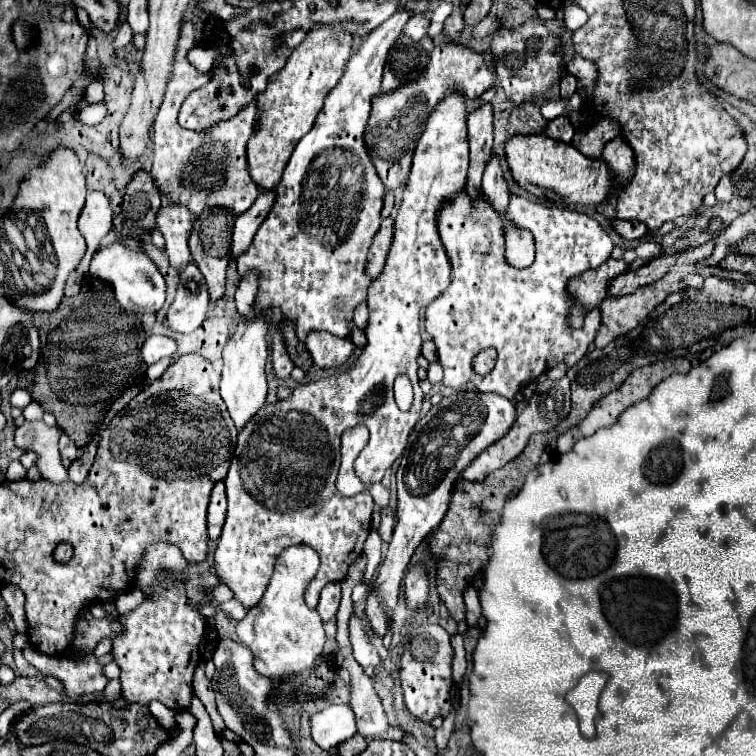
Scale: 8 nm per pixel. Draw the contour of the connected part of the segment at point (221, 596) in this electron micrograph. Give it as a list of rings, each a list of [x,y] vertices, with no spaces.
[[[218,585],[218,587],[214,587],[214,589],[204,589],[204,593],[208,593],[208,595],[216,597],[216,601],[218,601],[218,603],[232,599],[232,591],[230,591],[226,585]]]

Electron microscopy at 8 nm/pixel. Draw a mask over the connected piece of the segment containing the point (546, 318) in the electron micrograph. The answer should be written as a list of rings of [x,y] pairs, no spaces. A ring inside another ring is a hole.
[[[462,189],[456,199],[442,205],[436,225],[440,241],[452,265],[452,283],[444,291],[444,295],[428,305],[424,327],[436,343],[438,361],[444,367],[444,385],[452,389],[462,389],[464,385],[472,383],[482,393],[498,393],[516,403],[516,395],[528,381],[540,377],[544,371],[552,369],[558,363],[574,367],[586,355],[600,329],[600,307],[594,307],[584,315],[582,329],[572,329],[568,317],[576,301],[568,293],[568,281],[588,269],[600,267],[612,255],[612,237],[596,219],[564,207],[546,207],[524,197],[510,197],[508,209],[504,209],[504,213],[496,213],[492,209],[492,203],[486,201],[482,193],[478,195],[478,199],[472,199],[468,197],[466,189]],[[508,221],[512,221],[512,225],[528,229],[534,235],[536,259],[530,267],[516,269],[508,265],[508,261],[504,261],[504,225],[508,225]],[[488,347],[494,347],[498,351],[498,361],[492,373],[480,377],[472,371],[472,357]]]

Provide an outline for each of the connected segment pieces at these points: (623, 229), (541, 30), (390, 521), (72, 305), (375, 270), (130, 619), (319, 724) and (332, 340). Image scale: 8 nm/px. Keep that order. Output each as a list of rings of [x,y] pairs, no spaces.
[[[612,221],[614,229],[626,239],[640,239],[648,233],[648,227],[640,221]]]
[[[528,19],[520,29],[500,29],[500,35],[492,39],[494,69],[500,77],[500,87],[504,89],[508,101],[522,105],[532,97],[546,99],[554,85],[568,73],[560,37],[554,35],[540,19]]]
[[[388,507],[386,515],[382,517],[382,541],[390,541],[394,531],[394,511]]]
[[[88,277],[82,283],[80,289],[82,295],[66,297],[56,313],[40,313],[34,319],[34,325],[38,327],[40,341],[44,347],[44,357],[38,361],[38,365],[26,373],[26,389],[32,395],[34,401],[38,401],[46,413],[52,413],[58,421],[58,427],[82,449],[86,447],[100,423],[104,421],[110,405],[124,395],[126,389],[142,381],[142,375],[146,375],[148,365],[140,357],[140,347],[146,339],[146,333],[142,329],[142,323],[138,315],[126,313],[120,309],[120,305],[114,299],[112,285],[104,283],[100,279]]]
[[[386,217],[382,221],[382,227],[376,233],[372,249],[370,249],[370,257],[368,257],[368,261],[372,261],[372,263],[368,263],[368,273],[370,275],[380,275],[382,269],[384,269],[384,261],[386,261],[388,249],[392,245],[392,229],[394,229],[394,219]]]
[[[170,587],[164,591],[150,593],[148,603],[142,603],[132,613],[122,615],[120,619],[124,625],[124,633],[112,641],[112,645],[114,645],[112,653],[114,653],[114,661],[122,669],[122,673],[120,673],[122,697],[128,703],[140,703],[140,705],[148,705],[152,699],[160,699],[170,709],[176,709],[176,711],[188,709],[190,699],[194,695],[192,675],[200,663],[200,641],[202,641],[202,635],[206,631],[206,619],[200,615],[200,611],[196,607],[192,609],[188,605],[186,593],[182,589]]]
[[[328,705],[310,717],[310,733],[318,747],[332,749],[356,733],[356,719],[348,705]]]
[[[326,331],[310,333],[306,339],[306,347],[308,347],[314,363],[322,369],[332,369],[332,367],[344,365],[356,349],[352,341],[340,339]]]

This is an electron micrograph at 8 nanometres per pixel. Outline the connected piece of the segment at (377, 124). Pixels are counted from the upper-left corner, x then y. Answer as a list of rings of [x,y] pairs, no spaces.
[[[442,41],[430,55],[428,69],[410,85],[394,89],[386,95],[378,95],[372,101],[372,115],[366,131],[366,145],[372,153],[372,159],[384,157],[388,161],[388,173],[380,177],[386,189],[396,189],[406,179],[412,165],[412,151],[416,141],[420,139],[422,125],[426,123],[430,111],[438,101],[452,89],[462,91],[468,99],[478,99],[484,91],[488,91],[496,83],[496,73],[488,69],[486,55],[456,41]]]

